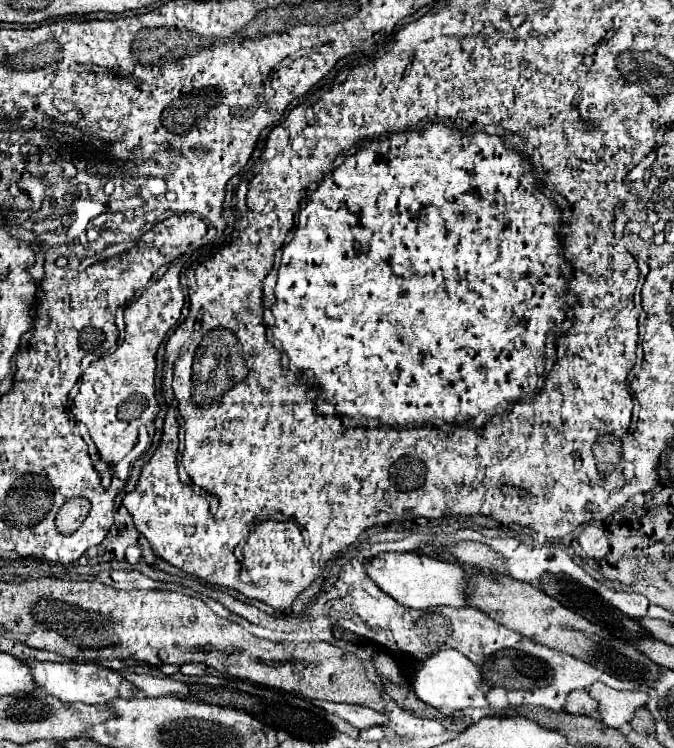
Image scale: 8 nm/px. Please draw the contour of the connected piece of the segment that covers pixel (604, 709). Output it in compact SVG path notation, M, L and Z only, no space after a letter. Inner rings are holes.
M594 683L588 693L600 703L600 717L602 721L608 725L608 727L614 727L614 729L620 729L624 723L630 723L636 709L644 707L646 701L648 701L648 693L646 691L616 691L612 687L606 687L604 683Z

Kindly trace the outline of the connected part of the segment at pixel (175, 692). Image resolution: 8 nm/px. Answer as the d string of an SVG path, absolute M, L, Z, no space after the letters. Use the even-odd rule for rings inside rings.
M126 673L124 675L132 685L136 685L140 691L144 691L146 697L180 697L190 699L188 685L174 681L172 677L152 677L152 675L136 675Z

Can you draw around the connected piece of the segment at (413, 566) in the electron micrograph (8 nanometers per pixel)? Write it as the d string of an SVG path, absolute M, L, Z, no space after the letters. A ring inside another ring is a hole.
M380 553L366 563L366 573L384 593L392 595L400 605L410 609L468 605L468 575L456 563L438 561L418 553Z

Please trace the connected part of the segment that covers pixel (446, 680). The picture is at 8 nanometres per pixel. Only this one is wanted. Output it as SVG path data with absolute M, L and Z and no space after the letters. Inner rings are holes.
M446 649L422 661L414 675L412 689L418 695L418 699L422 699L428 705L436 709L446 709L450 713L460 713L470 707L486 707L486 693L490 691L490 685L482 679L480 669L468 657L454 649Z

